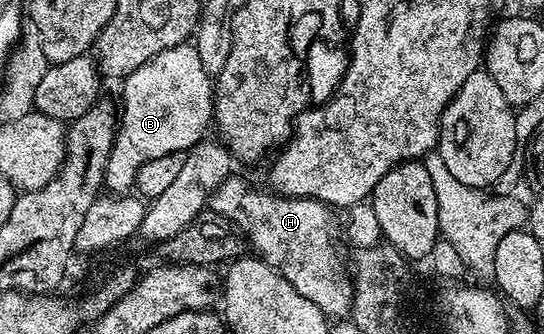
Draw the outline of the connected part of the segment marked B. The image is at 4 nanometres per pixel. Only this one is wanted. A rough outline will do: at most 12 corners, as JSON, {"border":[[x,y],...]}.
{"border":[[194,44],[127,75],[105,171],[115,195],[213,121]]}

